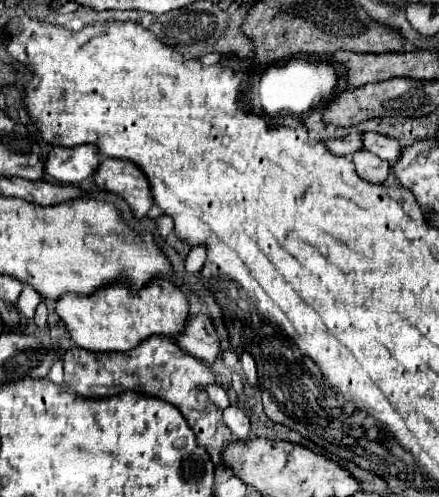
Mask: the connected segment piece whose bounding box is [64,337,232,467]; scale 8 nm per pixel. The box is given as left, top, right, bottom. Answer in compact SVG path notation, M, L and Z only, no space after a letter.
M148 337L138 347L124 353L94 353L72 347L64 355L64 381L82 397L100 399L120 395L124 391L136 391L172 403L188 421L198 439L198 445L202 445L210 453L212 463L216 467L224 467L222 453L232 441L232 433L222 421L222 409L218 409L204 391L206 385L216 383L216 375L208 363L184 353L174 339Z

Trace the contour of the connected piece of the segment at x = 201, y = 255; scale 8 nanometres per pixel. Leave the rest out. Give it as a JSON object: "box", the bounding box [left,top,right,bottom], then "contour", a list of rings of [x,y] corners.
{"box":[186,245,206,275],"contour":[[[196,245],[194,249],[190,249],[190,253],[186,257],[186,273],[190,273],[190,275],[198,273],[202,269],[204,261],[206,261],[206,245],[202,245],[202,247]]]}

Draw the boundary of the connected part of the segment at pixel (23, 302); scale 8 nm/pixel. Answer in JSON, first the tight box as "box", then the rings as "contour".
{"box":[16,285,40,319],"contour":[[[24,285],[22,295],[20,295],[18,301],[16,301],[16,307],[20,309],[20,313],[22,313],[24,317],[32,319],[32,317],[34,317],[34,311],[36,311],[36,307],[38,307],[38,303],[40,303],[40,295],[38,295],[38,291],[36,291],[34,287]]]}

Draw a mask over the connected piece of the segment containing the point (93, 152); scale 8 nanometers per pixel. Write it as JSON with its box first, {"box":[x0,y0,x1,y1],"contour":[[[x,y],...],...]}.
{"box":[48,145,102,183],"contour":[[[78,145],[78,147],[52,147],[54,151],[48,155],[48,175],[54,181],[60,183],[80,183],[84,179],[88,179],[90,175],[96,173],[102,155],[98,151],[96,145]]]}

